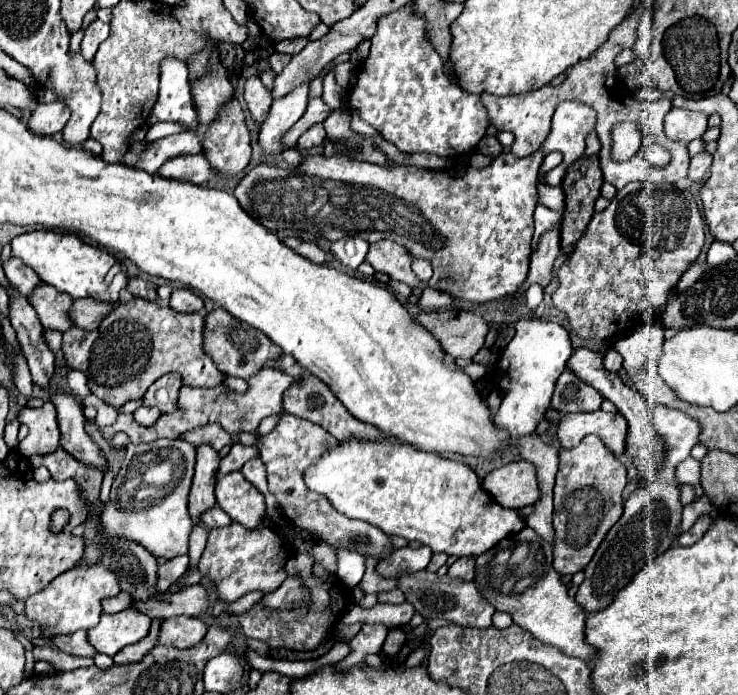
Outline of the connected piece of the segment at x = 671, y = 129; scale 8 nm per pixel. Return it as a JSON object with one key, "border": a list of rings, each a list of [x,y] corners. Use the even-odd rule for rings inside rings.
{"border":[[[674,107],[666,115],[664,129],[672,141],[680,141],[680,143],[688,145],[692,139],[702,137],[704,131],[708,129],[708,115],[698,113],[698,111],[690,111],[690,109]]]}

